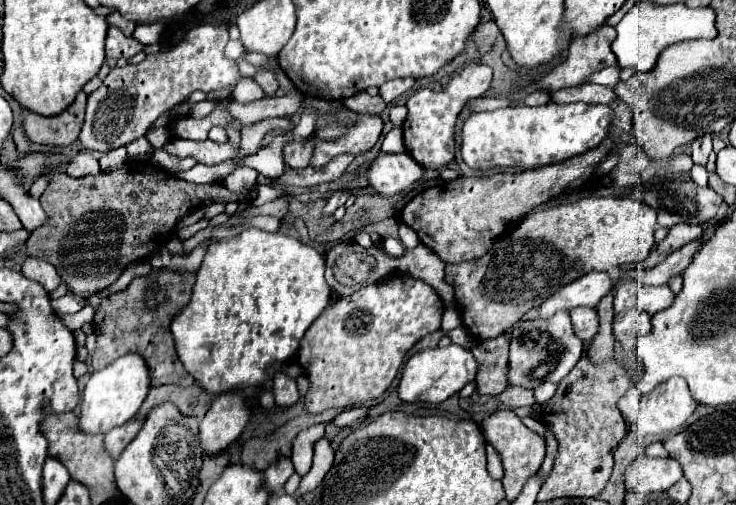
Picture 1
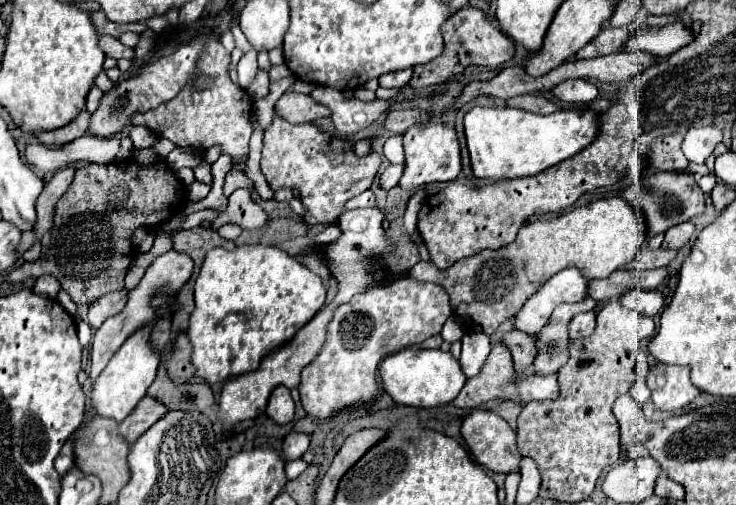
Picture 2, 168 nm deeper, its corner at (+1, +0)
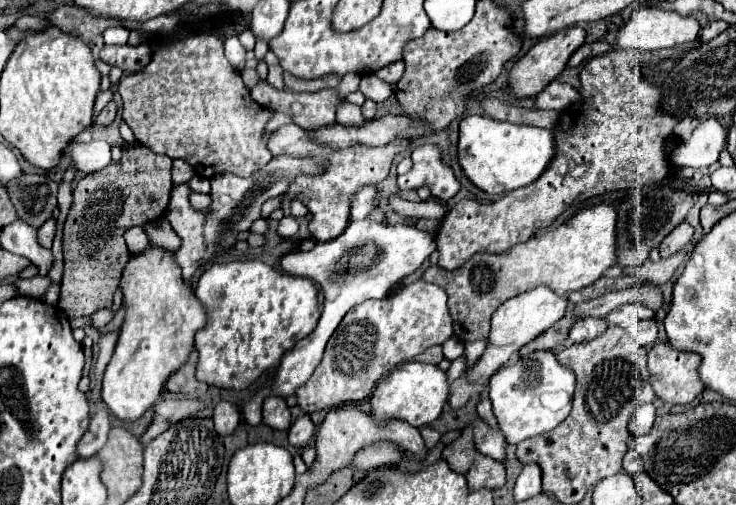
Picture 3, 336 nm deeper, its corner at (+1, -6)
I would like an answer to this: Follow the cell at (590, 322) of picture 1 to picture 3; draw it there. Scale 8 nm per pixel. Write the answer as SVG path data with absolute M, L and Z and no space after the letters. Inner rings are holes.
M584 318L578 320L572 330L570 330L570 340L572 342L588 342L598 338L598 334L602 334L608 328L608 322L602 318Z

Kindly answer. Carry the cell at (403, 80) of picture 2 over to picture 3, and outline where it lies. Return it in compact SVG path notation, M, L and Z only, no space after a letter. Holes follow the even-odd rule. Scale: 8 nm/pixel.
M392 62L390 66L384 66L382 70L376 70L376 76L390 82L390 84L396 84L404 74L404 62Z

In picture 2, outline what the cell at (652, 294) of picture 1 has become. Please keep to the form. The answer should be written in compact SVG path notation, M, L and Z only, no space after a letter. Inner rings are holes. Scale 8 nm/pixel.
M632 290L620 298L622 306L644 316L656 316L662 310L664 302L666 298L660 290Z

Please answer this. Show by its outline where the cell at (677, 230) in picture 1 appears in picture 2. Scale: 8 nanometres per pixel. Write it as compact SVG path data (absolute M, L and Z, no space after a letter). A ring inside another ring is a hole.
M684 222L684 224L678 224L678 226L670 228L666 232L666 236L664 236L662 248L676 248L676 250L680 250L682 246L686 246L692 240L694 230L696 230L696 226L692 222Z

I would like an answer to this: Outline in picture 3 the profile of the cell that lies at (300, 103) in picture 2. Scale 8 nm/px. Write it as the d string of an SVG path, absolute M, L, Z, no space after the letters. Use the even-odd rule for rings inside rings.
M266 81L257 84L251 96L262 106L264 102L273 111L292 116L294 124L298 124L304 130L314 130L320 126L334 124L338 102L344 102L338 90L320 90L314 94L300 94L290 90L276 90Z

